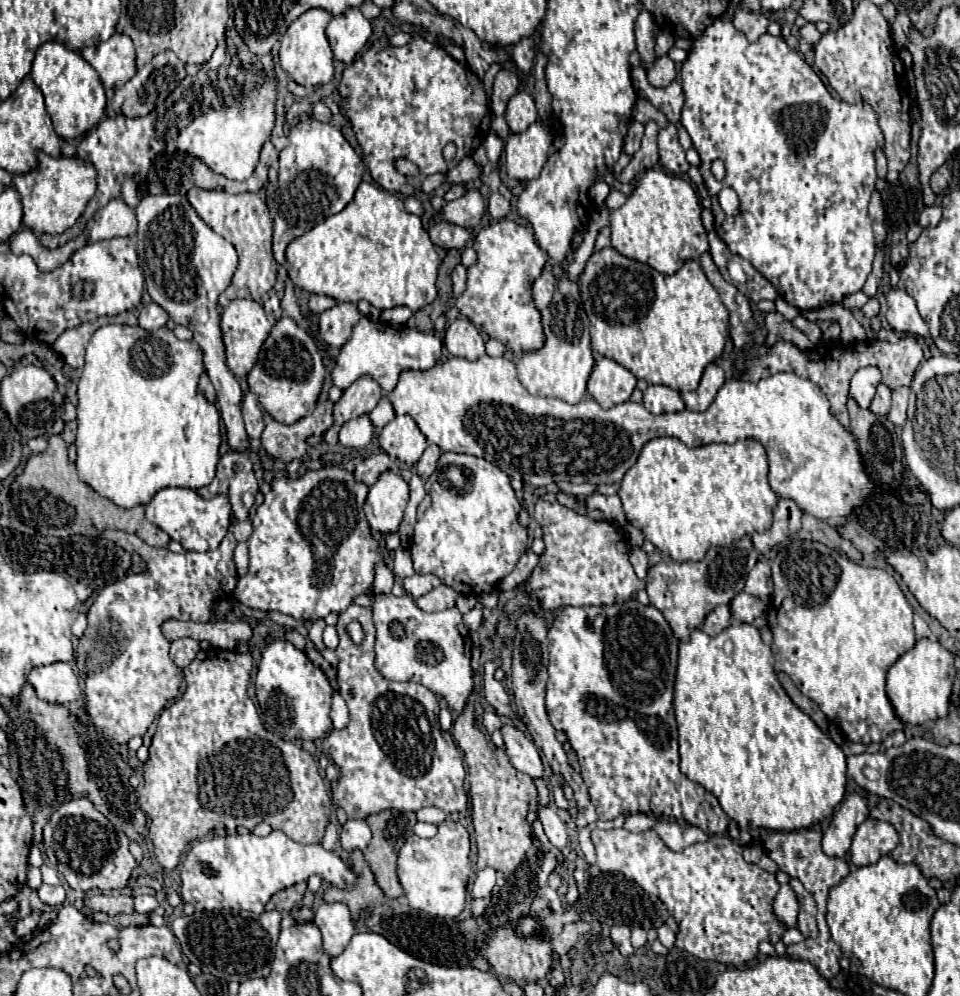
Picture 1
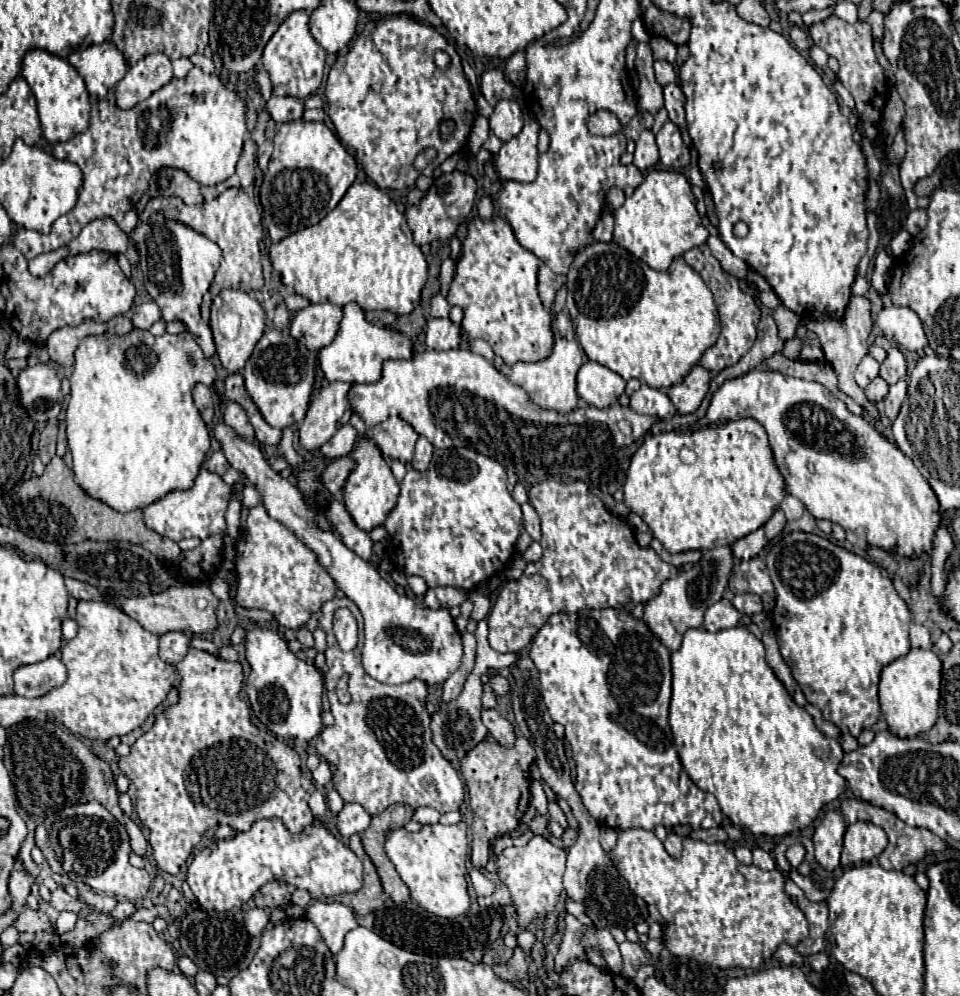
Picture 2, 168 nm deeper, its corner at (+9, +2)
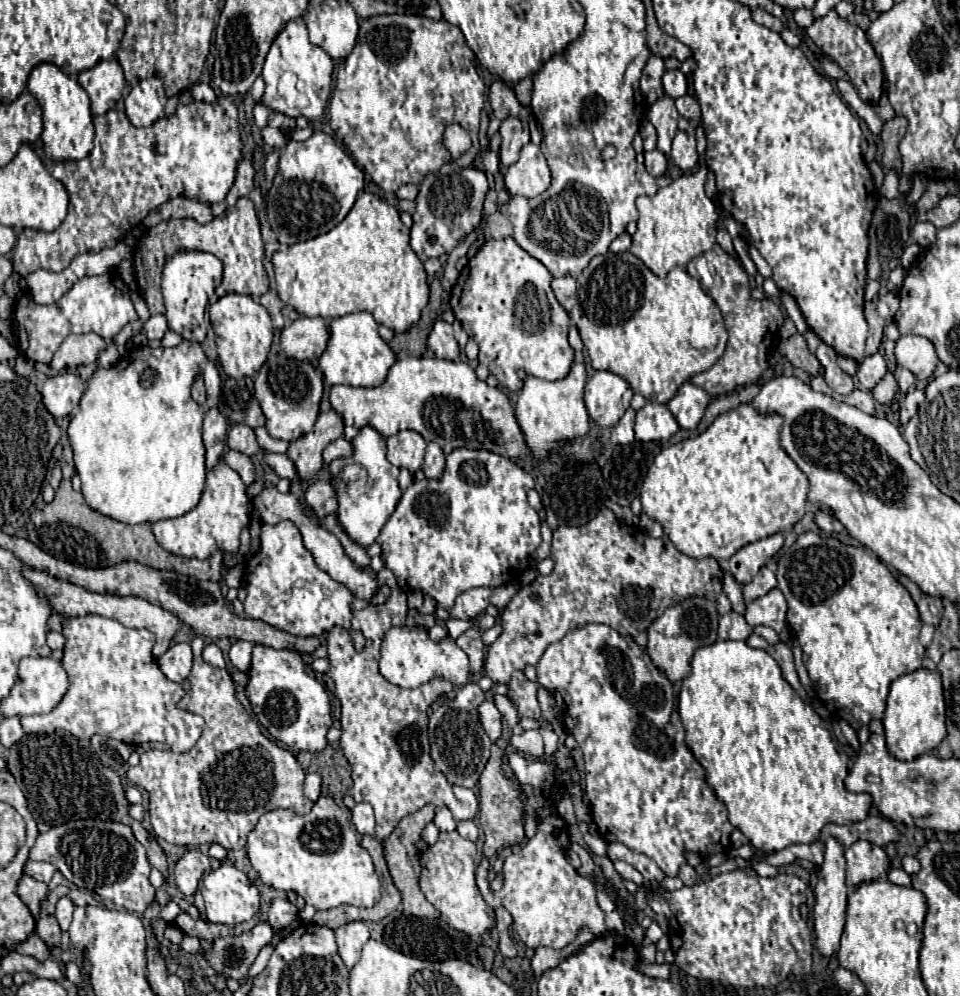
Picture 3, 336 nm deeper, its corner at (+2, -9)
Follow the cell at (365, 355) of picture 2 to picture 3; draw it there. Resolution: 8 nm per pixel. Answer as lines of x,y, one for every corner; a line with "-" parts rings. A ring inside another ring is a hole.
354,312
354,314
346,314
342,318
336,318
330,322
330,340
328,340
328,348
326,352
320,356
320,370
324,374
324,382
328,386
340,386
340,384
348,384
348,386
364,386
364,388
374,388
380,386
386,380
388,368
396,362
396,352
388,346
388,342
384,342
378,334
378,324
372,318
370,312

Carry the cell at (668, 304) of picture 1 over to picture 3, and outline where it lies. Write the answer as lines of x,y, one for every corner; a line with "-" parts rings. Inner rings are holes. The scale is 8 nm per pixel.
608,252
604,256
594,256
576,282
578,302
570,310
570,320
574,320
582,336
592,368
624,378
630,388
642,394
646,400
666,404
686,380
708,370
724,354
728,330
724,326
720,308
710,294
702,290
698,280
694,280
682,266
676,266
666,278
658,278
632,252

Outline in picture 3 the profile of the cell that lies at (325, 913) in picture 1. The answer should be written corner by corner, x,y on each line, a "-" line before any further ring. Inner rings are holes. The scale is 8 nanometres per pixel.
348,922
342,924
334,930
336,934
336,944
338,944
338,954
344,960
348,968
352,968
360,960
360,950
368,942
370,932
364,922

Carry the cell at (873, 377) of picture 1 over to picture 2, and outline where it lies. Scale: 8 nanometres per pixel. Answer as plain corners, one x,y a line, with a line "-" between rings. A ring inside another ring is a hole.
867,353
855,371
855,381
861,389
865,389
877,375
879,375
879,363

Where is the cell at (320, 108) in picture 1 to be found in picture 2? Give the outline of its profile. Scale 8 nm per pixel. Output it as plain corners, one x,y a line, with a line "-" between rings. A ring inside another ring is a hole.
271,97
265,105
265,111
277,125
281,125
293,119
301,119
303,101
297,97

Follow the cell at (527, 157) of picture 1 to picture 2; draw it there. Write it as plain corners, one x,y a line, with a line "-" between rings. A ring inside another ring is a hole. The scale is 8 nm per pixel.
527,115
521,133
503,143
495,156
495,169
501,180
531,183
537,177
537,133
539,123
533,115

